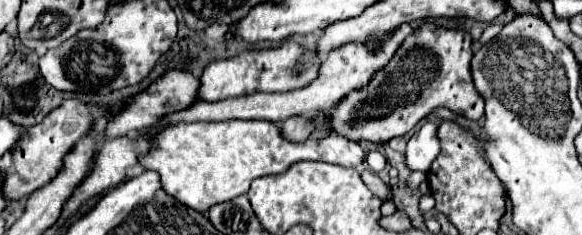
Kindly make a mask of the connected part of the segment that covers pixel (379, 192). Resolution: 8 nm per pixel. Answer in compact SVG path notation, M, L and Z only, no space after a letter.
M365 169L361 171L361 177L365 181L365 185L371 189L371 193L375 193L381 201L393 201L393 195L391 195L391 189L377 177L377 173Z

